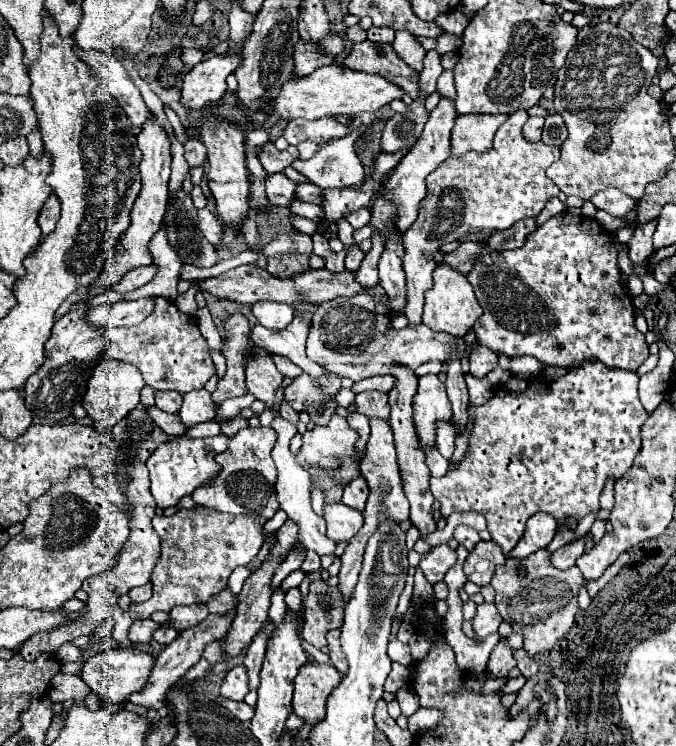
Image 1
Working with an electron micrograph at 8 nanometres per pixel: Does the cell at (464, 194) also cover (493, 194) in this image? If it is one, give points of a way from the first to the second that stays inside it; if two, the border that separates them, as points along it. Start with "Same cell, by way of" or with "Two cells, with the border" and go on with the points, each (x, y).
Same cell, by way of (484, 193)

